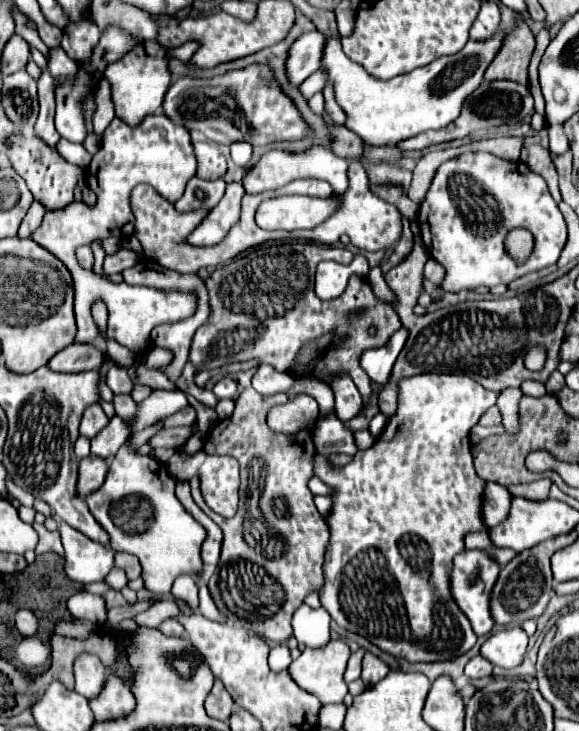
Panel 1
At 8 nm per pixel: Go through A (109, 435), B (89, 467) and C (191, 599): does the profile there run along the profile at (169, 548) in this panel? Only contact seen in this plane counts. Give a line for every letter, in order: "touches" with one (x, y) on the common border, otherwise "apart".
A: touches (119, 448)
B: touches (103, 481)
C: touches (178, 576)

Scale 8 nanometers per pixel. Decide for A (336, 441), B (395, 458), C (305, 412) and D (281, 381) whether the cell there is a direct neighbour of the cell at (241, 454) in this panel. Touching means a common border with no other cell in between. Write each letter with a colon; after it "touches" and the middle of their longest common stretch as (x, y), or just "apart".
A: touches (313, 442)
B: touches (325, 552)
C: touches (281, 432)
D: touches (268, 395)

